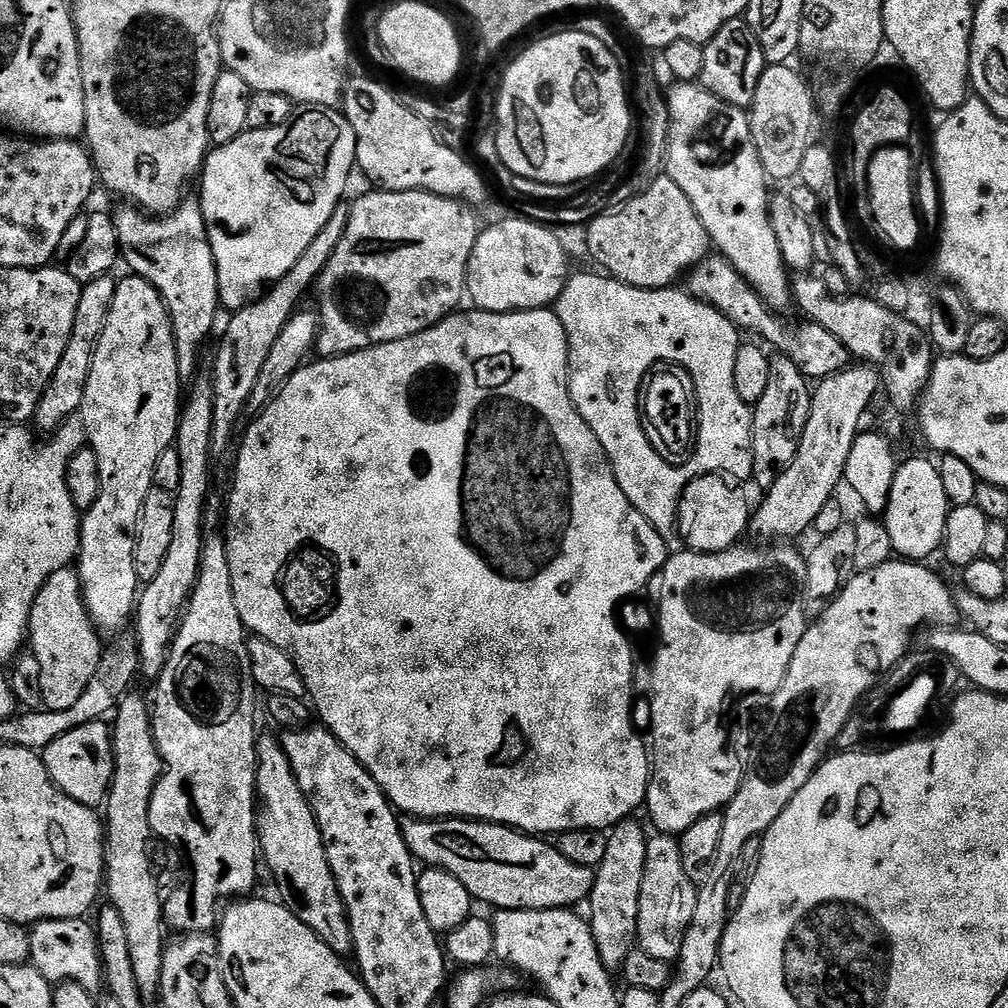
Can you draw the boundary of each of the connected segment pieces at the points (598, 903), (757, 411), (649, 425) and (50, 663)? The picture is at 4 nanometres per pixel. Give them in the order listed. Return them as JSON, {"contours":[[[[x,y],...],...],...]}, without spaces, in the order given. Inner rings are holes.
{"contours":[[[[636,818],[623,820],[608,832],[606,858],[595,869],[594,886],[586,901],[592,937],[598,946],[600,960],[616,974],[623,969],[628,955],[637,947],[638,902],[642,902],[642,878],[646,870],[646,846],[650,839]]],[[[776,354],[771,357],[770,382],[766,386],[766,394],[762,394],[752,408],[752,480],[761,490],[772,488],[790,462],[794,462],[802,430],[806,430],[806,422],[810,418],[812,393],[808,377],[798,370],[798,366],[794,366],[794,362],[790,362],[788,356]]],[[[657,357],[648,368],[641,372],[637,393],[637,425],[642,434],[648,436],[648,442],[656,448],[656,454],[664,454],[674,468],[686,470],[694,459],[698,441],[702,439],[703,409],[702,402],[693,386],[690,370],[679,361],[671,361],[671,357]]],[[[69,566],[50,574],[48,581],[38,590],[28,619],[30,650],[42,666],[42,698],[49,712],[70,710],[90,686],[94,670],[102,655],[101,633],[84,604],[84,590],[80,587],[80,573]]]]}

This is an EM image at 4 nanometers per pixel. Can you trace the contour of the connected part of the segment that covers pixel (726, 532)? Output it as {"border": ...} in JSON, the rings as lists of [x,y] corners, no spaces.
{"border":[[[719,473],[699,476],[684,488],[680,496],[677,524],[681,541],[696,552],[724,552],[735,547],[747,533],[748,521],[751,520],[752,506],[745,496],[727,477]]]}

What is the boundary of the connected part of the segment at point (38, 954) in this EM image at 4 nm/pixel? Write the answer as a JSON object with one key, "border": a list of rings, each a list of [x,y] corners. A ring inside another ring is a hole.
{"border":[[[54,918],[39,920],[31,925],[30,938],[31,967],[46,978],[50,985],[77,984],[82,990],[93,994],[105,987],[104,967],[100,961],[100,944],[96,940],[96,929],[84,918]]]}

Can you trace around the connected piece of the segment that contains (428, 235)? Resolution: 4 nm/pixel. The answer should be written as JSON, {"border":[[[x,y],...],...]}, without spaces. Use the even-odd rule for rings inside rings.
{"border":[[[371,190],[365,196],[351,201],[352,213],[342,234],[342,242],[338,242],[338,248],[322,270],[314,285],[314,296],[320,299],[319,332],[316,336],[315,351],[321,357],[345,356],[351,352],[357,352],[363,348],[373,348],[386,342],[394,342],[402,338],[410,338],[430,326],[434,326],[440,320],[453,315],[461,307],[460,299],[463,301],[468,286],[468,263],[470,254],[474,254],[474,242],[479,238],[482,224],[476,221],[476,216],[471,207],[465,206],[461,201],[454,200],[450,196],[439,196],[433,192],[386,192],[383,190]]]}

